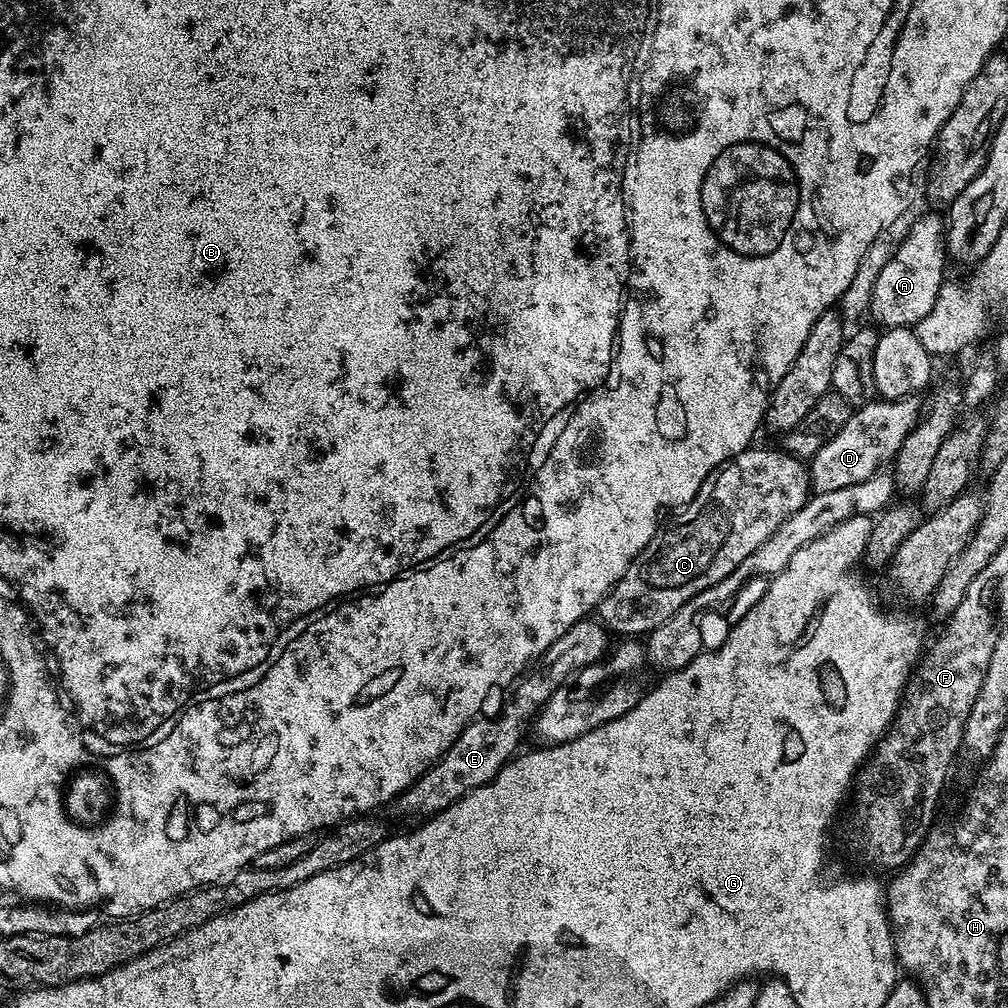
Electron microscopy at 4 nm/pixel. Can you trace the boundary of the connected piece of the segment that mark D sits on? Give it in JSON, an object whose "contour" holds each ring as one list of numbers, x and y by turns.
{"contour":[[919,395,903,396,900,400,886,400,876,398,873,404,864,404,855,409,846,422,832,436,825,439,823,446,819,448,813,456,810,457,810,484,816,492,825,492,826,490,838,490,842,486,854,486,858,482,866,482,870,477,875,476,877,472,885,467,884,463,891,461,900,453,901,446,906,442,906,438,911,432,915,431,916,425,922,419,920,412]]}

